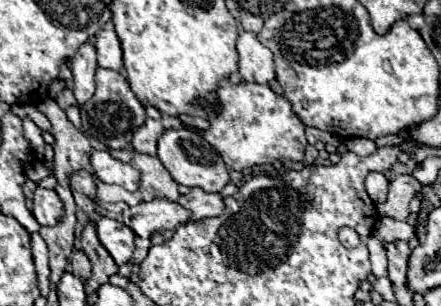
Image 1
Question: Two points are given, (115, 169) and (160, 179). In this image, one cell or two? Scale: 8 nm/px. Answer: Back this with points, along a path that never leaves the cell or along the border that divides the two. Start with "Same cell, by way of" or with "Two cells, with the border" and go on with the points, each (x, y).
Two cells, with the border (106, 150), (113, 158), (121, 160), (121, 162), (131, 164), (131, 166), (134, 166), (140, 172), (139, 190)

